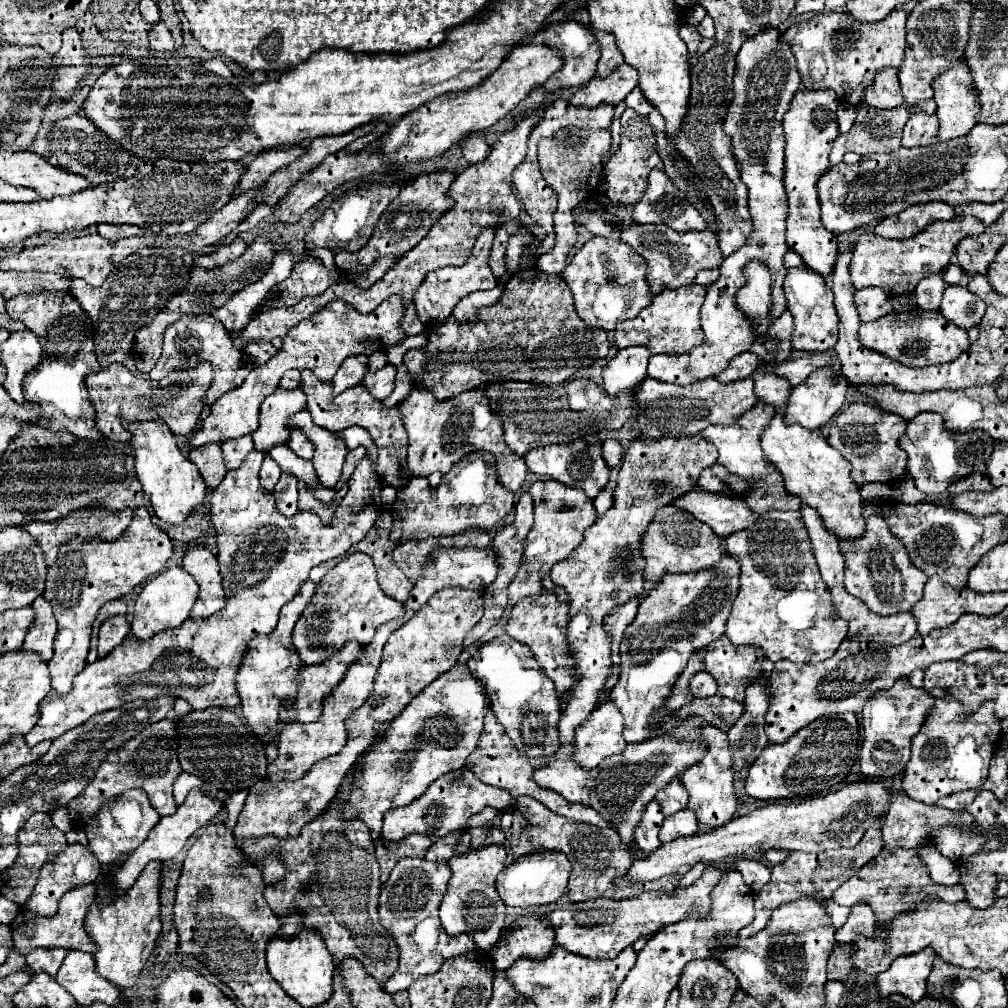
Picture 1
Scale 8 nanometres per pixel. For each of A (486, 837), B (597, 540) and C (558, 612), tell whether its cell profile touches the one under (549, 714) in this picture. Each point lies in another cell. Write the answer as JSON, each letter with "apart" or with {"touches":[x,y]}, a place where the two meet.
{"A":"apart","B":{"touches":[557,719]},"C":{"touches":[536,659]}}

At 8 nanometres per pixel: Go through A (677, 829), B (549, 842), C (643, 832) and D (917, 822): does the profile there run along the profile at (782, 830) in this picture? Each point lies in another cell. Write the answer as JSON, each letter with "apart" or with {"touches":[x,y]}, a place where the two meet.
{"A":{"touches":[682,836]},"B":{"touches":[645,881]},"C":{"touches":[652,852]},"D":{"touches":[889,806]}}

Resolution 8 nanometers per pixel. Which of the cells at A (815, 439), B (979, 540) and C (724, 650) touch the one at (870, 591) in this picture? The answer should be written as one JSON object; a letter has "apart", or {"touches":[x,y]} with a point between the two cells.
{"A":{"touches":[864,525]},"B":{"touches":[903,545]},"C":"apart"}

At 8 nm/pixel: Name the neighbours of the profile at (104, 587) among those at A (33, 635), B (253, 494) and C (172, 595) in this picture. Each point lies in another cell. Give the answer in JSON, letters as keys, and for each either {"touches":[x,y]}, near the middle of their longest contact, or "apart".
{"A":{"touches":[56,625]},"B":{"touches":[72,682]},"C":{"touches":[152,577]}}

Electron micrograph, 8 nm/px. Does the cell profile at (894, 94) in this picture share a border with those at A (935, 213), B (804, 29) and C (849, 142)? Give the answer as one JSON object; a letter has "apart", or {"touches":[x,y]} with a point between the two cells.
{"A":"apart","B":{"touches":[874,79]},"C":{"touches":[881,108]}}

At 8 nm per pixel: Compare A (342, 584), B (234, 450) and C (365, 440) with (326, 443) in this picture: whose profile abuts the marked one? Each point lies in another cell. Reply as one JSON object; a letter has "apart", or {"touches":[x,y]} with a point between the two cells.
{"A":"apart","B":"apart","C":{"touches":[344,441]}}

